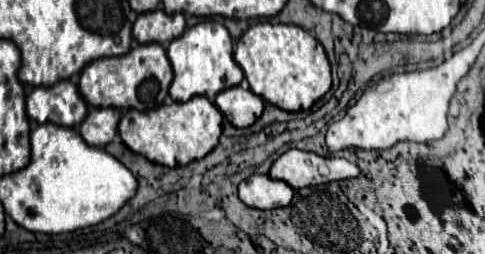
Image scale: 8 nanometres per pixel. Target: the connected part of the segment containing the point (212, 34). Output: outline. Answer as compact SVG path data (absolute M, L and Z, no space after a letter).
M213 20L199 22L193 28L185 30L179 38L171 40L167 46L167 56L175 74L169 96L175 102L187 102L193 96L207 96L213 100L221 90L239 86L243 80L243 70L233 60L233 40L227 28Z

